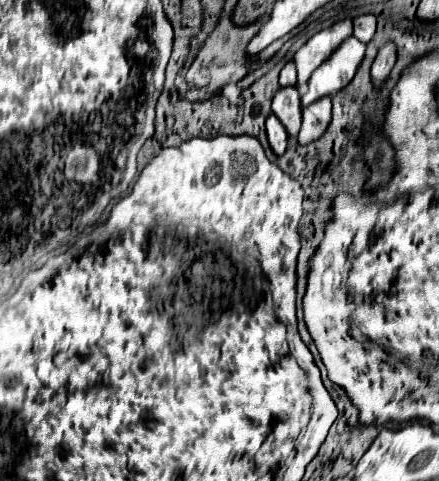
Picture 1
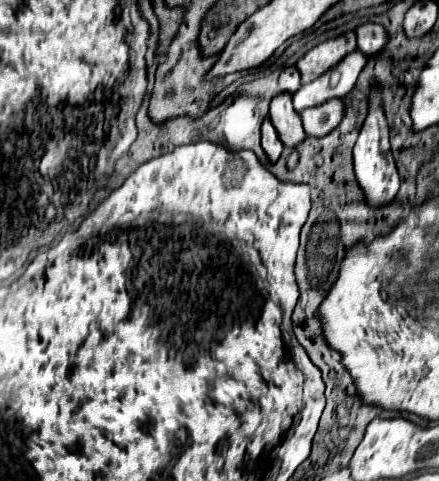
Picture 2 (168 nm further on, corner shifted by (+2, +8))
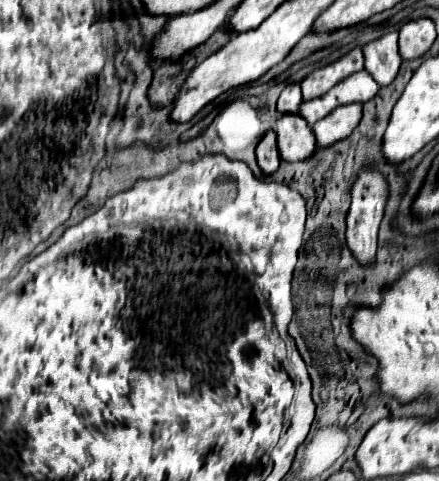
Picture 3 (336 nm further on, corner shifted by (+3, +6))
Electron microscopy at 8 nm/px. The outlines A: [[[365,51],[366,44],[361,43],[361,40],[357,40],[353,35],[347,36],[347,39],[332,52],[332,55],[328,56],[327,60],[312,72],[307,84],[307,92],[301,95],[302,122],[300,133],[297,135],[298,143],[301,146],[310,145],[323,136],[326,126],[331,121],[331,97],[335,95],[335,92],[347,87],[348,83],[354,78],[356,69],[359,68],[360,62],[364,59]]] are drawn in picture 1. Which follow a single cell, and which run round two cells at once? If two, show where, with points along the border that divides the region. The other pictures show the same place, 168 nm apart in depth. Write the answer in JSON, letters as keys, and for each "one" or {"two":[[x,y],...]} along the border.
{"A":{"two":[[330,97],[324,95],[303,107]]}}

